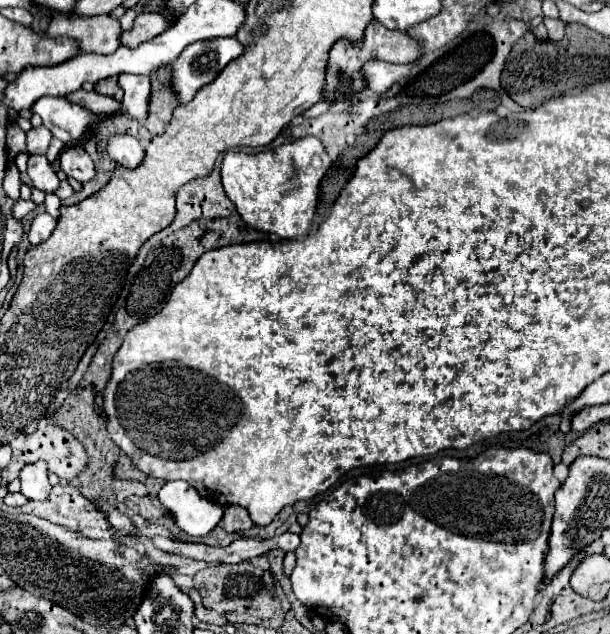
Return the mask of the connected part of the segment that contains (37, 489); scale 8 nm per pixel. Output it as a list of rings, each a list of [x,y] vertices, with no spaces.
[[[44,461],[24,465],[20,469],[20,493],[28,499],[42,501],[44,497],[50,495],[52,485],[48,483],[48,469]]]

